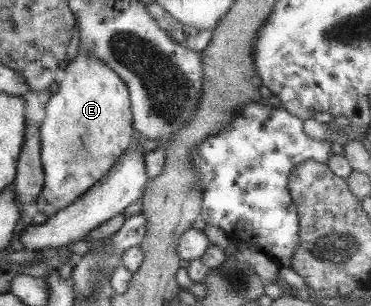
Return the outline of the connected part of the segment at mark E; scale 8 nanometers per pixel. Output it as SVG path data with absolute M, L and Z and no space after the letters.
M78 49L77 56L64 69L64 77L54 86L50 98L44 106L44 116L37 125L38 139L41 139L41 166L44 168L44 185L41 193L44 201L53 211L60 210L77 202L85 191L98 181L125 153L130 145L130 103L126 93L126 83L108 65L96 60L85 51Z

